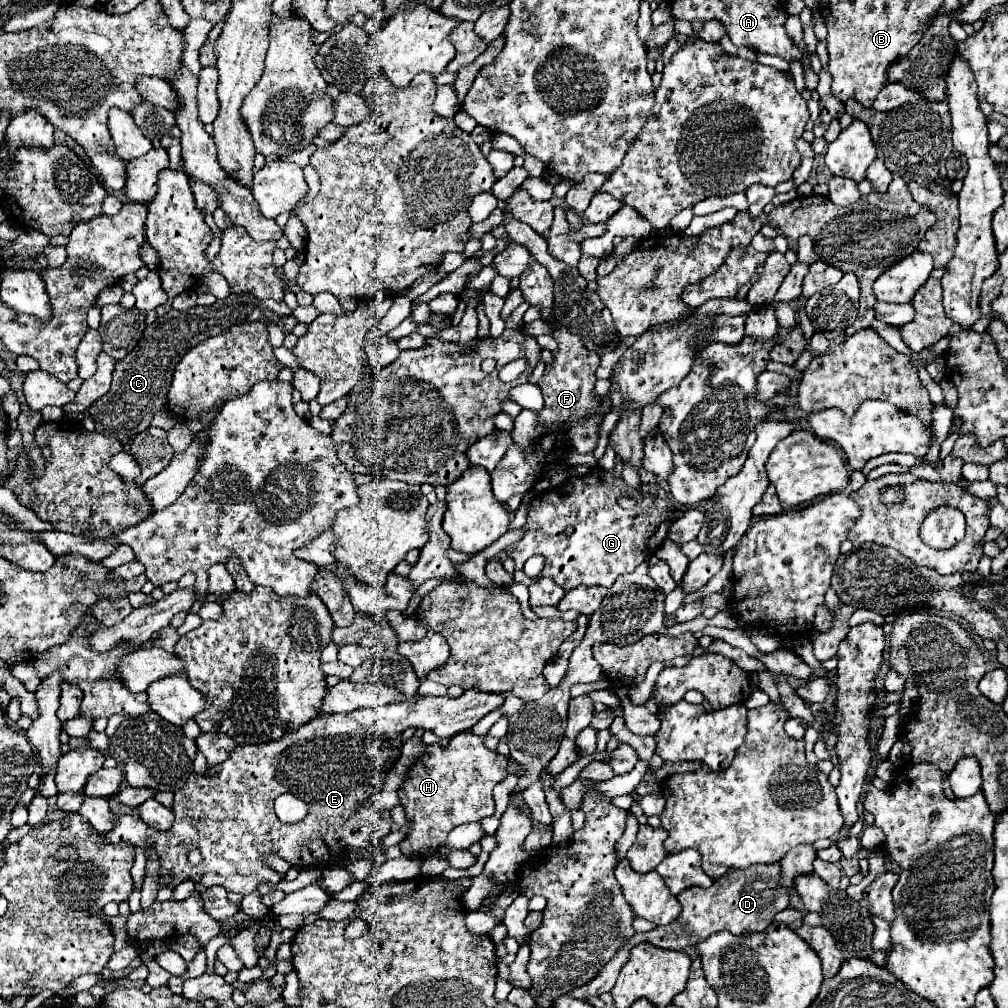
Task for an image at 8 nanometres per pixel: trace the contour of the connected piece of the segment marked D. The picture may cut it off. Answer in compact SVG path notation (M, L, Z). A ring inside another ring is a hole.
M760 864L750 870L730 868L724 876L716 878L710 888L690 888L680 892L676 898L682 904L682 912L672 924L656 926L646 934L636 934L634 940L630 940L630 944L626 944L626 948L622 948L622 952L618 952L618 956L614 956L614 960L610 960L610 964L606 964L606 968L590 984L586 984L586 988L574 988L572 992L568 992L568 996L586 1002L588 996L600 996L604 992L610 992L614 988L622 964L628 960L630 948L638 942L648 940L658 948L684 950L686 946L696 946L698 942L706 940L710 934L720 930L728 930L736 936L762 932L774 920L774 914L788 908L790 902L788 892L780 886L780 864Z

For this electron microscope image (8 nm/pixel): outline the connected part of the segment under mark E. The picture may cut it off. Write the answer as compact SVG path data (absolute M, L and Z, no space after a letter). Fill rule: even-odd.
M466 690L460 698L440 696L440 698L428 698L422 696L414 704L386 704L380 708L362 708L348 714L328 714L318 716L318 720L312 720L312 724L304 724L298 732L290 732L282 736L282 740L266 742L266 744L246 744L238 746L228 760L218 764L218 768L208 768L206 776L192 774L186 780L186 786L174 794L174 826L166 832L156 832L154 828L146 828L142 820L128 814L114 814L114 828L110 832L100 834L104 844L116 842L116 836L122 836L124 842L130 842L132 846L140 846L146 850L146 846L154 846L160 852L162 860L162 880L160 886L168 882L164 878L166 874L174 874L174 886L182 880L190 878L192 882L202 882L206 888L220 884L228 892L236 894L252 894L258 884L270 882L272 886L278 884L280 874L274 872L270 866L262 862L264 854L278 854L280 858L288 860L292 866L298 868L328 868L336 866L346 858L348 850L364 848L364 856L378 856L372 854L370 842L382 840L390 832L390 812L378 806L360 806L370 794L376 794L378 788L382 788L382 780L386 778L386 772L392 768L392 764L398 760L404 740L400 734L410 728L422 728L438 734L440 738L448 738L456 732L470 730L480 718L484 718L488 712L498 708L504 702L502 694L486 694L486 692L474 692ZM282 792L292 792L294 796L306 800L310 804L310 814L296 824L284 824L274 814L274 800ZM200 850L202 862L198 866L192 866L188 862L188 852Z

